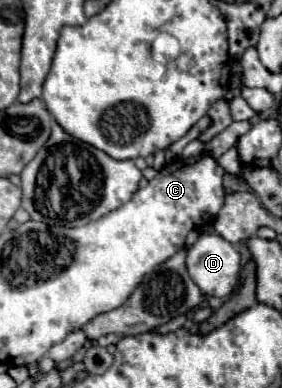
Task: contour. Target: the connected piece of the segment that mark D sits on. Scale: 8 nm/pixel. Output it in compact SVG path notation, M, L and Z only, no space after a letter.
M203 232L199 236L199 240L195 242L195 246L187 252L187 270L189 270L191 278L193 278L193 282L201 288L201 292L205 296L225 298L225 296L229 296L233 292L233 288L239 282L241 254L233 244L229 244L221 236L213 234L213 232Z

